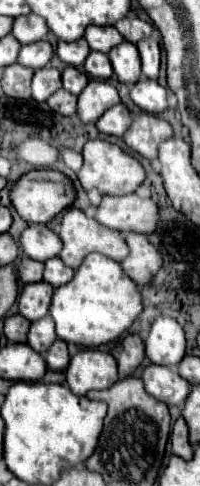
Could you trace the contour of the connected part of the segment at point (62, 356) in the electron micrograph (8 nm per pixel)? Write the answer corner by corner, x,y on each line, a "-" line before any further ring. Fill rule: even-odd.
62,339
54,341
54,345
50,347
50,351
46,355
46,363
54,371
66,371
68,363
70,363
70,349
68,349
66,341
62,341

